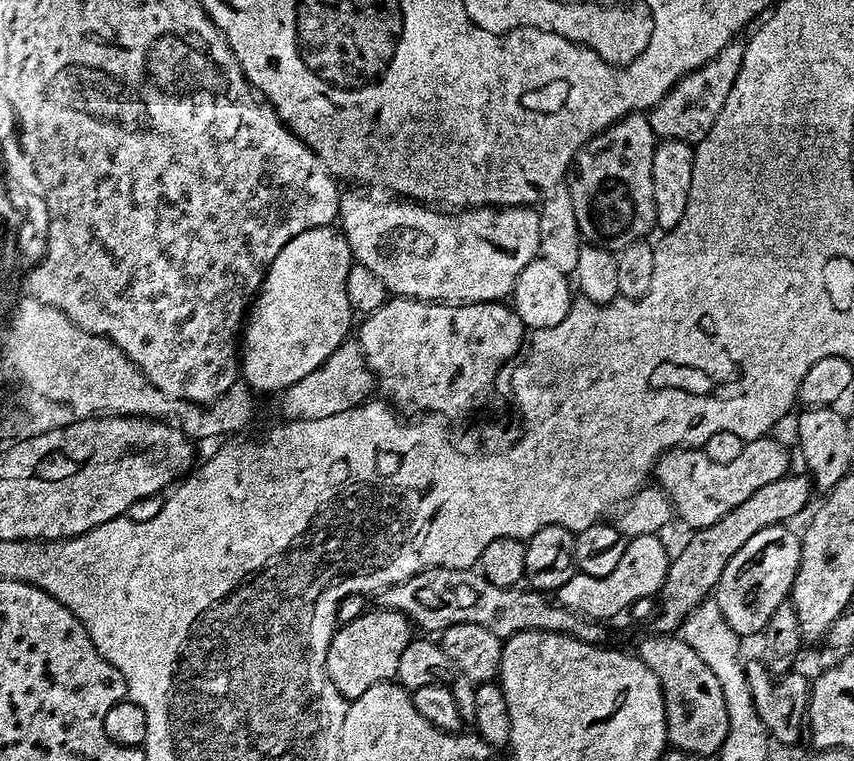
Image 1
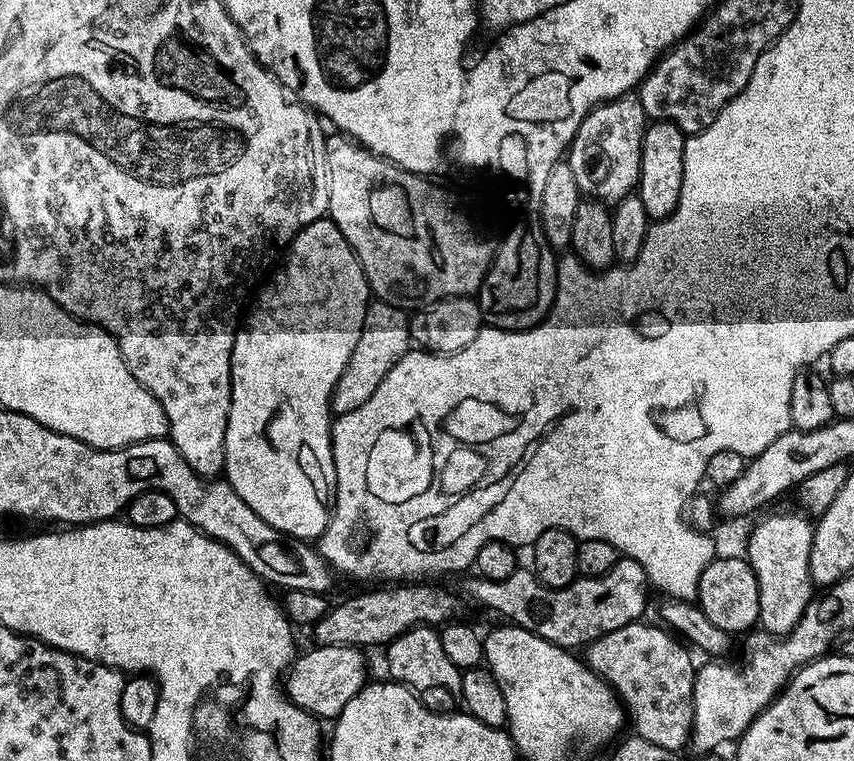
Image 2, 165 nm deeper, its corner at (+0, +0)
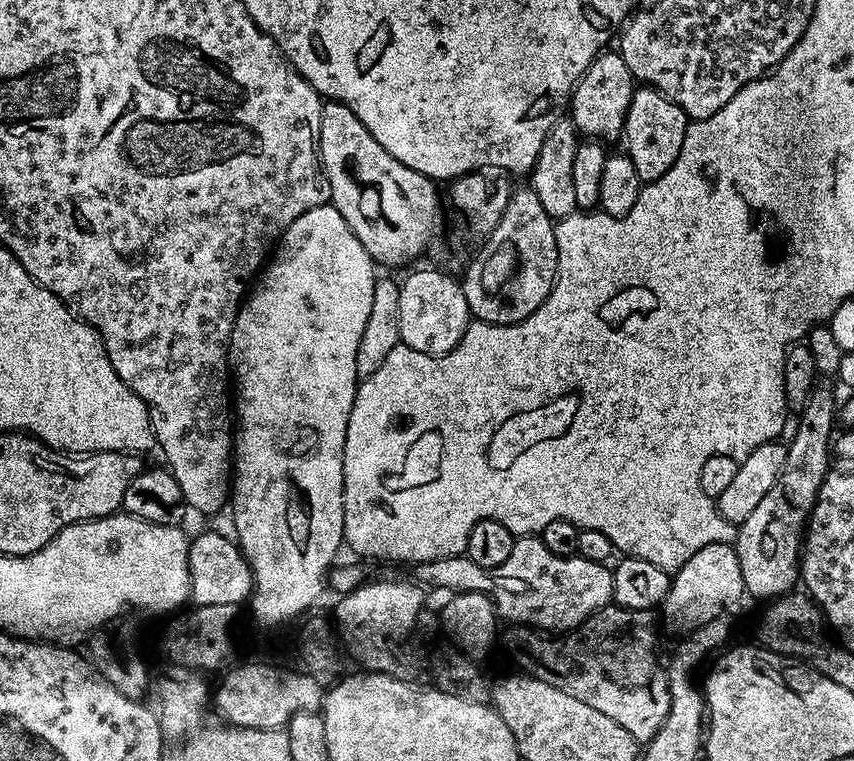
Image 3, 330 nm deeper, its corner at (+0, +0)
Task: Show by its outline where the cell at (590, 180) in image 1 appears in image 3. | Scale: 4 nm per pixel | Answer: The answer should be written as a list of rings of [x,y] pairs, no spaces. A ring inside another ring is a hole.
[[[604,50],[593,55],[588,69],[580,75],[570,97],[570,119],[577,133],[584,138],[607,142],[621,135],[628,107],[638,87],[630,74],[630,66],[620,57],[619,51]]]

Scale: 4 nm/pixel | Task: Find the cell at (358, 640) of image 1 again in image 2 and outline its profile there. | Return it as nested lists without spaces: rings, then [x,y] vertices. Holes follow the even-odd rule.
[[[335,644],[334,646],[312,646],[309,652],[301,651],[288,666],[288,671],[282,680],[286,695],[299,708],[305,708],[311,716],[317,718],[335,718],[340,711],[358,694],[366,683],[364,677],[364,656],[359,647],[350,644]]]

